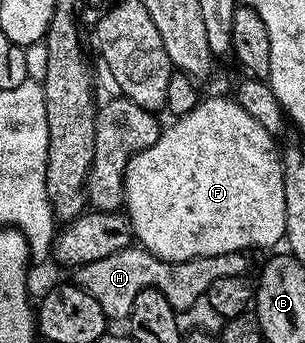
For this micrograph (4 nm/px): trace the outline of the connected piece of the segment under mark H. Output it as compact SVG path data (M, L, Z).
M132 247L117 251L117 255L108 255L106 259L97 259L97 263L81 265L74 270L74 284L80 285L105 311L108 319L115 317L130 318L135 308L137 295L146 289L157 288L167 297L167 302L177 311L186 311L206 294L207 288L216 279L225 279L225 275L244 276L248 271L246 256L243 253L226 253L212 257L198 257L192 261L162 261L152 255L148 249Z

